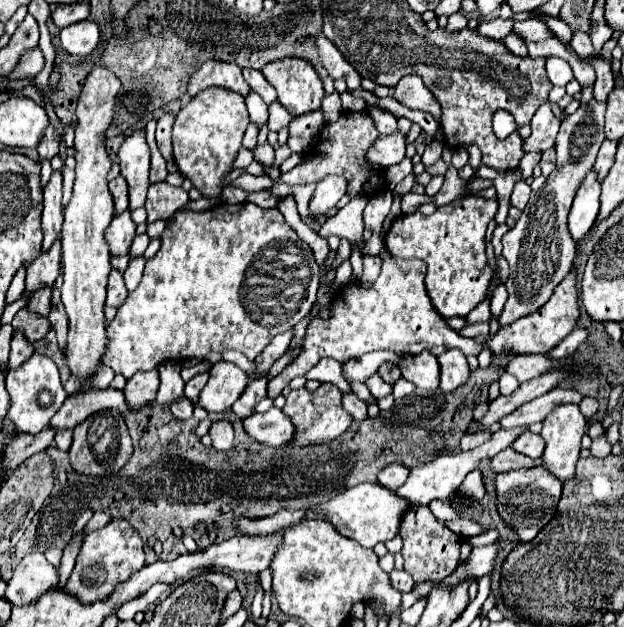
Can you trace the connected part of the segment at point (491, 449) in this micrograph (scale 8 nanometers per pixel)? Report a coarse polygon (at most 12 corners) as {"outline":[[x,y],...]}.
{"outline":[[528,426],[410,470],[396,494],[412,504],[446,500],[480,460],[508,448]]}

